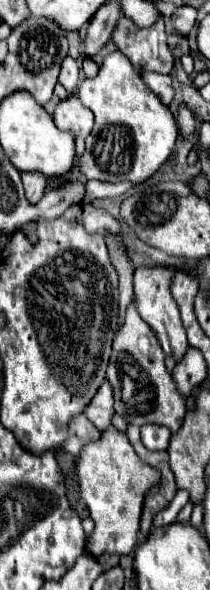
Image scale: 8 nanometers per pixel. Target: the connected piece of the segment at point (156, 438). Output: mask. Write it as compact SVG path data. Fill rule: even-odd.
M147 424L147 426L141 428L141 438L143 438L143 444L149 450L167 450L171 432L165 426L161 428L161 426L155 426L155 424Z

